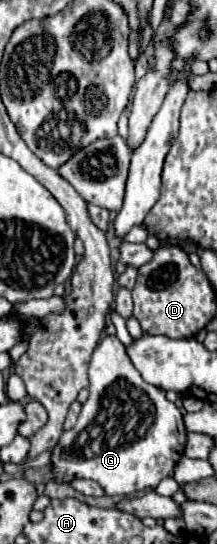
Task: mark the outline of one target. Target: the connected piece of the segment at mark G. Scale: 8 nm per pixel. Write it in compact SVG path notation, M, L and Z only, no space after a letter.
M105 336L89 364L91 392L77 424L65 430L51 452L57 484L75 478L97 482L109 496L129 496L155 488L163 478L173 476L187 430L179 408L165 398L165 390L147 384L131 364L125 346L117 336Z

